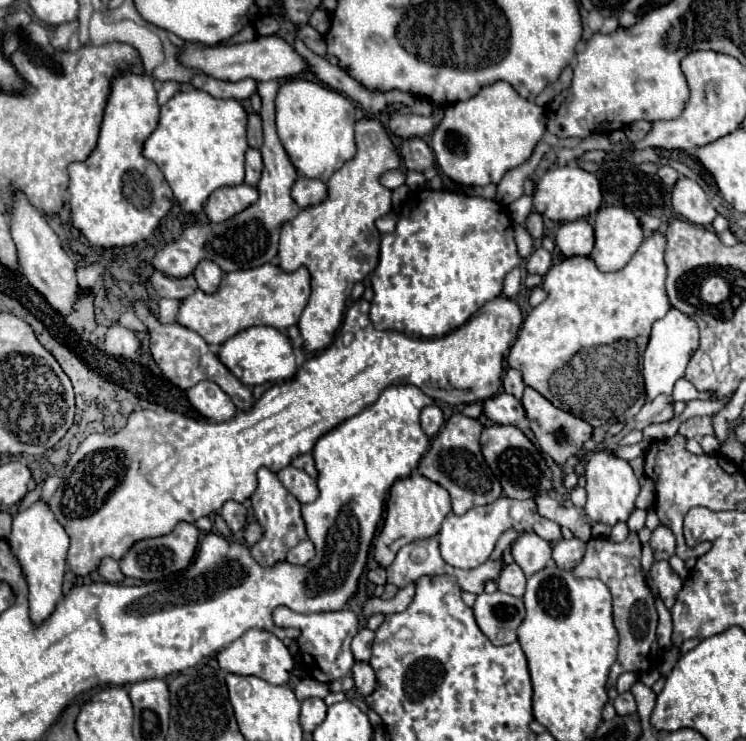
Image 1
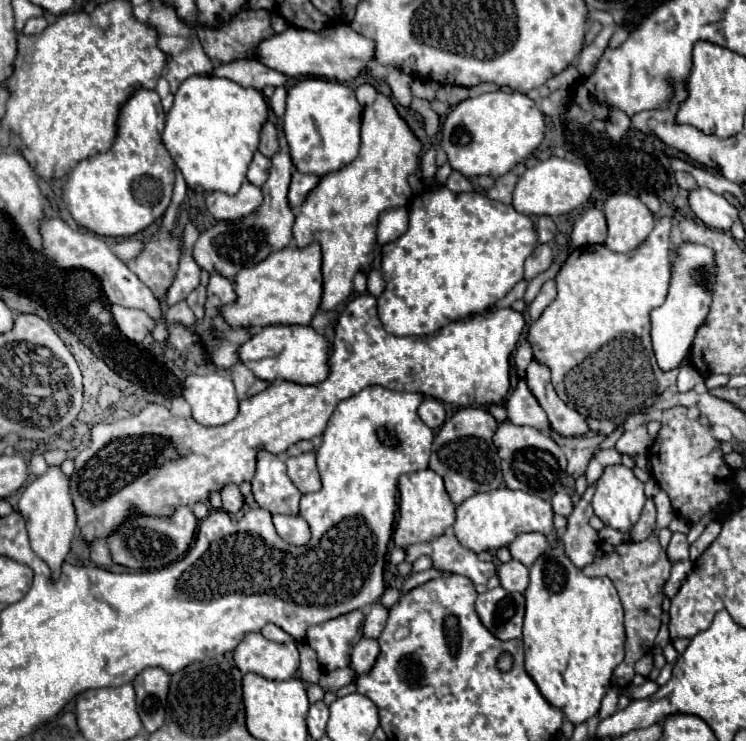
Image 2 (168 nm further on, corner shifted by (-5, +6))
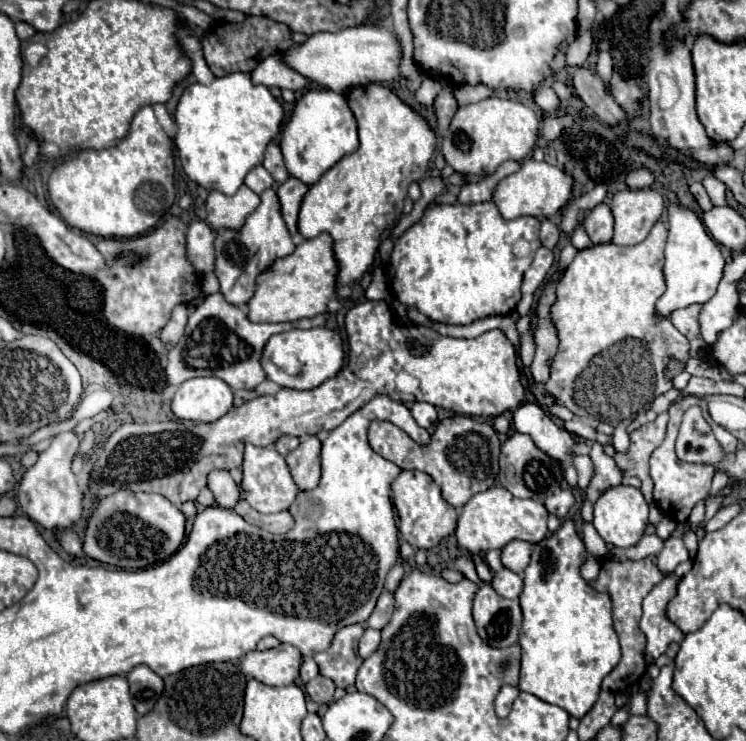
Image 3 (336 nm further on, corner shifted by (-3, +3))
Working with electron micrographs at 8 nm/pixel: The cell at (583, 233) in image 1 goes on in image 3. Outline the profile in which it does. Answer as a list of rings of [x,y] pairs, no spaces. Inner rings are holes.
[[[602,202],[596,208],[592,208],[584,220],[584,226],[586,226],[586,232],[594,244],[610,242],[612,232],[614,232],[614,218],[612,218],[608,204]]]

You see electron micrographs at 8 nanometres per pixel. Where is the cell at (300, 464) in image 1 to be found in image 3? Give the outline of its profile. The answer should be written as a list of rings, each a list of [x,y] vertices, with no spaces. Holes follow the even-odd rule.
[[[284,434],[284,436],[280,436],[280,438],[274,442],[274,448],[276,448],[282,456],[286,456],[286,454],[288,454],[288,452],[292,452],[298,444],[300,444],[300,438]]]

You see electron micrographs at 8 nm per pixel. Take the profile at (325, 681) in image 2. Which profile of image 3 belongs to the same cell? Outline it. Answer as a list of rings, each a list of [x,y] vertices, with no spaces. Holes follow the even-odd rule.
[[[316,676],[316,678],[312,678],[306,686],[306,694],[316,702],[316,704],[328,704],[330,700],[332,700],[332,696],[334,696],[334,682],[330,680],[330,678],[326,678],[326,676]]]

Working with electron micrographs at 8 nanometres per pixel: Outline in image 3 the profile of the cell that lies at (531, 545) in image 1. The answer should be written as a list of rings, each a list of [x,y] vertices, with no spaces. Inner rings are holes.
[[[512,540],[502,548],[500,560],[502,560],[504,568],[522,574],[530,562],[530,554],[532,554],[532,544],[524,542],[524,540]]]

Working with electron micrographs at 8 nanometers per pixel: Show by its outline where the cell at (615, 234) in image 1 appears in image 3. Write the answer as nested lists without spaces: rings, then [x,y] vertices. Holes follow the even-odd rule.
[[[652,188],[622,190],[612,198],[612,214],[616,220],[612,242],[618,246],[642,242],[650,228],[660,220],[664,210],[662,194]]]

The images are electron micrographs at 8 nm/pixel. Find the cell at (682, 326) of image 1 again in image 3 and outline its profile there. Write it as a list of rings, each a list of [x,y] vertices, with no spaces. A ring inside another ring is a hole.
[[[668,204],[668,242],[666,242],[666,262],[664,262],[664,276],[666,276],[666,292],[656,302],[658,316],[670,316],[674,308],[686,308],[686,304],[694,302],[708,302],[716,294],[716,286],[722,278],[724,270],[724,256],[714,238],[706,232],[700,216],[680,204]]]

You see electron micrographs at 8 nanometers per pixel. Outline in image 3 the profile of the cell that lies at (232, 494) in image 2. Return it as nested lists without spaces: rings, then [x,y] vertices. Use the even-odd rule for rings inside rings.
[[[212,470],[208,474],[208,488],[212,490],[220,508],[234,508],[240,498],[240,488],[228,474],[228,470]]]

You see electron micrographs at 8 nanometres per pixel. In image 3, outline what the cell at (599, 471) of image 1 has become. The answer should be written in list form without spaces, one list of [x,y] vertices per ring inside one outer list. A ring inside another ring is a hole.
[[[614,486],[606,490],[598,502],[594,504],[594,520],[592,520],[596,532],[606,544],[618,546],[618,548],[630,548],[640,542],[644,536],[646,524],[648,524],[648,504],[638,488],[632,486]]]

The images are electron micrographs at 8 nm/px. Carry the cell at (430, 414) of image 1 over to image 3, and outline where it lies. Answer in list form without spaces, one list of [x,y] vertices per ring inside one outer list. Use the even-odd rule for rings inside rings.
[[[414,402],[412,408],[410,408],[414,420],[422,426],[422,428],[430,428],[436,424],[438,420],[438,414],[436,414],[436,408],[428,402]]]

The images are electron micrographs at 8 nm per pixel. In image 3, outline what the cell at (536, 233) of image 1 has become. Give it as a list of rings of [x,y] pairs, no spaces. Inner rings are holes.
[[[542,220],[542,228],[540,228],[540,242],[546,248],[554,248],[560,240],[560,228],[556,224],[552,224],[550,220]]]

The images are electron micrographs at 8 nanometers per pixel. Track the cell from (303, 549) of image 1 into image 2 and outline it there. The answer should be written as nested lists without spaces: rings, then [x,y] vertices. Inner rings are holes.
[[[274,515],[274,527],[288,545],[306,545],[310,541],[310,527],[300,515],[296,517]]]

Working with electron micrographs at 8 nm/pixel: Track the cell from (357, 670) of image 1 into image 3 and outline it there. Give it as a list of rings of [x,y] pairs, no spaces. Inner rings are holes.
[[[366,628],[364,630],[364,636],[360,638],[360,656],[362,658],[368,658],[380,644],[380,630],[374,630],[374,628]]]

